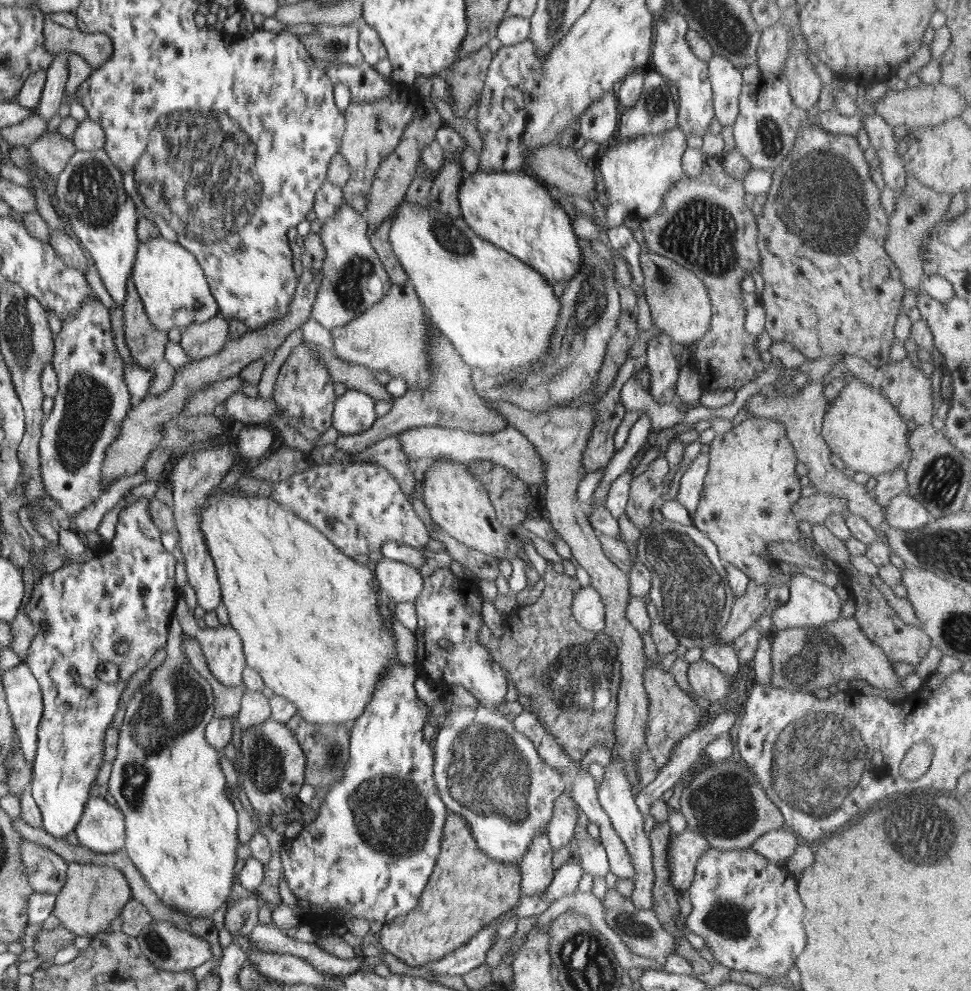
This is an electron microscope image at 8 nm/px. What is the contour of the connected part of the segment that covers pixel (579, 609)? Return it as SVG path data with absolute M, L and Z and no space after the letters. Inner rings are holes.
M592 585L581 586L575 592L571 611L581 627L592 632L602 632L605 629L605 604Z

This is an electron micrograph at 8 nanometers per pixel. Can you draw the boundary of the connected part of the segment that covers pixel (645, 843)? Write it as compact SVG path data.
M614 760L614 762L606 766L606 771L603 774L603 780L597 786L597 797L610 817L612 826L616 829L618 836L626 845L627 851L633 860L635 866L634 890L632 893L631 901L633 905L642 910L653 908L652 885L654 882L654 869L653 869L653 854L651 851L651 844L649 837L646 836L644 831L644 816L639 811L638 805L635 803L636 799L633 792L633 786L628 780L627 772L624 771L624 764L622 760Z

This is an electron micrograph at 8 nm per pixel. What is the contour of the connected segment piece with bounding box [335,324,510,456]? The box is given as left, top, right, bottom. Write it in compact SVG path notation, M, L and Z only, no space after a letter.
M432 324L427 340L427 356L431 364L431 385L429 389L410 389L401 397L394 399L387 414L378 416L375 423L364 432L355 435L339 435L335 442L337 448L350 454L360 454L375 442L396 435L402 431L421 426L462 429L477 433L493 433L504 430L510 424L495 408L487 406L472 384L472 372L475 370L466 364L458 351L446 340L445 336Z

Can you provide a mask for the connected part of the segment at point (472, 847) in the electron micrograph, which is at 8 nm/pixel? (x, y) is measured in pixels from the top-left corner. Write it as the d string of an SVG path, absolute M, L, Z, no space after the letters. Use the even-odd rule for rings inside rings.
M448 812L443 828L441 849L418 906L408 914L399 916L391 922L386 922L379 931L380 944L386 952L390 952L410 967L423 967L430 962L441 960L444 956L472 940L478 932L490 925L500 915L514 909L522 895L521 880L520 864L501 863L486 856L477 847L477 842L473 838L466 819L459 814Z

